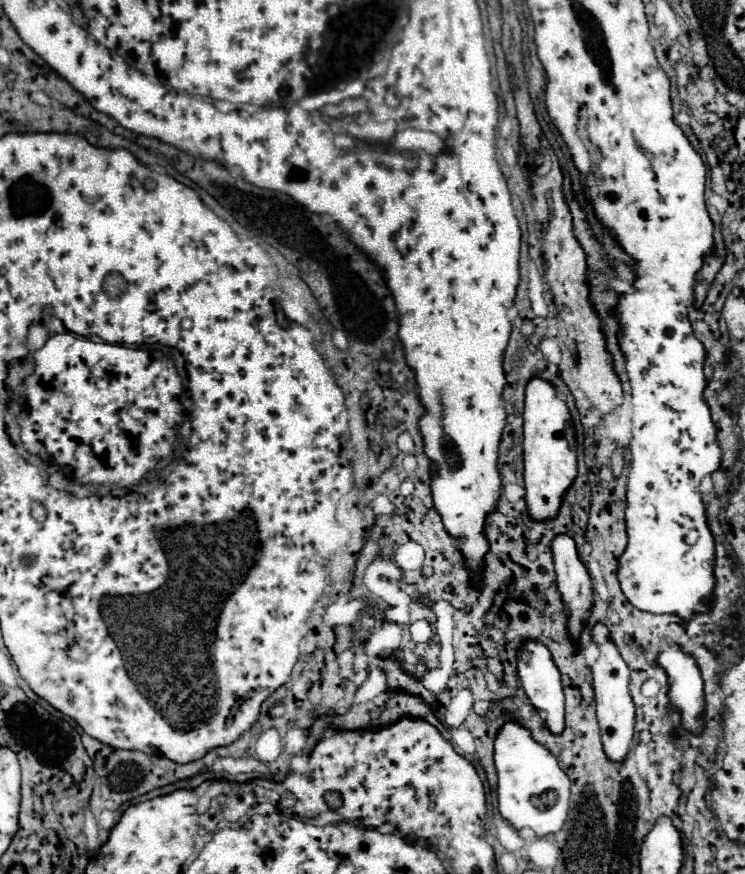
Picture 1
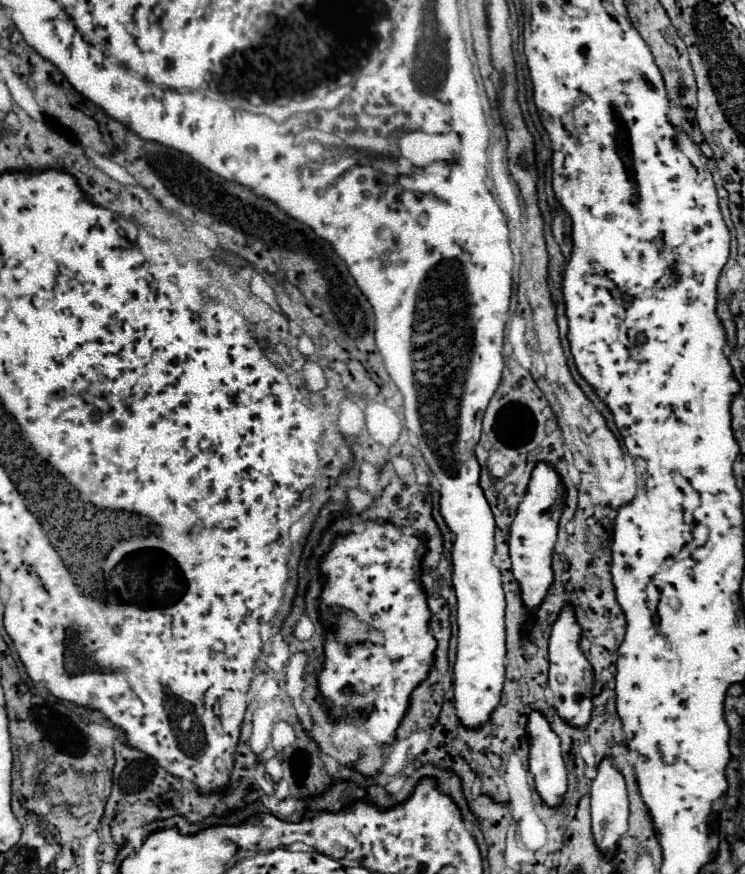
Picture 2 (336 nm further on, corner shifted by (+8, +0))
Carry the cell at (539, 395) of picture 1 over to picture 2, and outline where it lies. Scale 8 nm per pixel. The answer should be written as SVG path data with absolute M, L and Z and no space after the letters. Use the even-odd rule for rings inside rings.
M544 463L536 465L536 469L532 471L532 481L528 485L528 493L524 495L524 499L518 507L518 513L510 527L510 539L508 539L512 573L520 585L524 607L532 611L532 617L522 625L522 629L532 629L534 619L536 619L534 613L540 607L542 599L546 597L546 593L554 581L552 555L554 555L558 519L560 519L560 513L564 507L564 499L566 499L566 487L564 487L562 479L558 477L558 473Z

